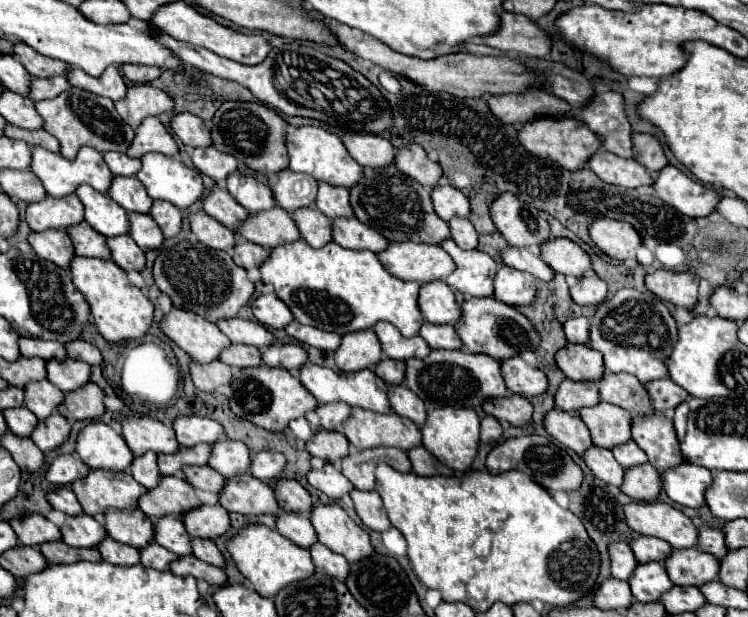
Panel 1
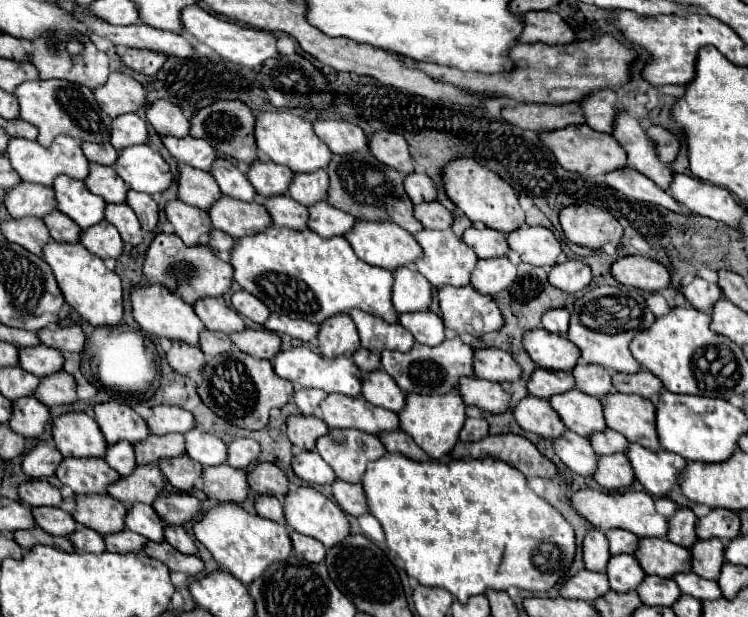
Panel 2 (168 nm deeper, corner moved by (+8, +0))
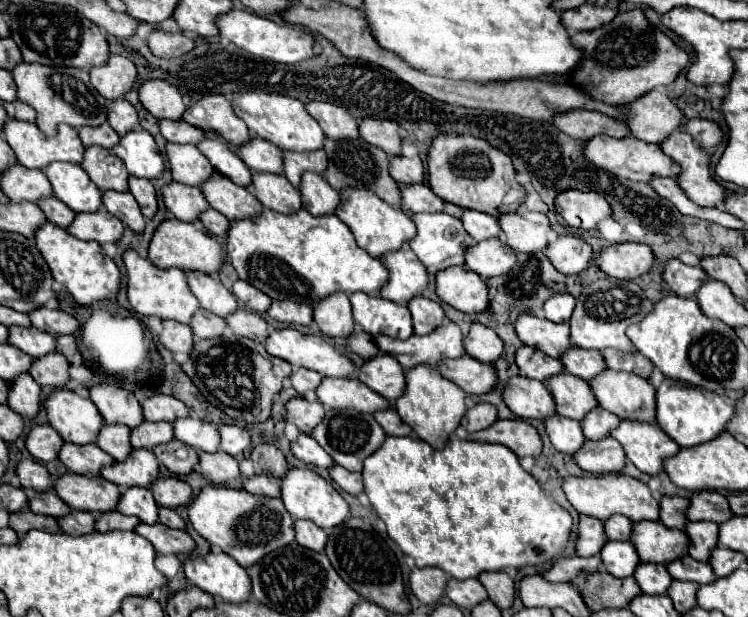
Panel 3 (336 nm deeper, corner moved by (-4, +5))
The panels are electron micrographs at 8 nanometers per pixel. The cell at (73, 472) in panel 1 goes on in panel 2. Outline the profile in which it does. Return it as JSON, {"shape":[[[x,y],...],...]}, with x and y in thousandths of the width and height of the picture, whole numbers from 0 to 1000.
{"shape":[[[53,715],[45,728],[32,734],[29,763],[43,776],[64,773],[64,770],[72,770],[75,757],[80,754],[80,744],[83,744],[83,737],[75,724],[64,721],[61,715]]]}

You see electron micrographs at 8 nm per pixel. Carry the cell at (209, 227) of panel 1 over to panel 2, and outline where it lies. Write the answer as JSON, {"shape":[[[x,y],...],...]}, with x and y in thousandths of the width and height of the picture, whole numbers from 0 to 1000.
{"shape":[[[230,323],[219,335],[222,355],[230,361],[235,381],[249,397],[265,397],[267,381],[278,381],[281,374],[281,355],[273,339],[265,339],[259,332],[249,332],[241,323]]]}

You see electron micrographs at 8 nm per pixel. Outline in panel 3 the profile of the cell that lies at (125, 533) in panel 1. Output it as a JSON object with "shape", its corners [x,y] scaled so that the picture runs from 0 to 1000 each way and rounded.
{"shape":[[[88,768],[80,771],[72,781],[72,794],[78,794],[78,804],[96,823],[96,827],[118,827],[123,833],[139,833],[139,827],[155,827],[160,814],[160,791],[155,791],[150,781],[134,775],[134,771],[107,771],[107,768]]]}

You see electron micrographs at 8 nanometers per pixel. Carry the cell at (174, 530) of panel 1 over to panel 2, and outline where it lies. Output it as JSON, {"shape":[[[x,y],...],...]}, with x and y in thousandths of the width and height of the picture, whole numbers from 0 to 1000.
{"shape":[[[179,815],[166,841],[166,851],[174,861],[187,864],[190,870],[201,874],[201,877],[219,877],[219,848],[217,841],[209,835],[209,828],[203,825],[203,818],[195,815]]]}

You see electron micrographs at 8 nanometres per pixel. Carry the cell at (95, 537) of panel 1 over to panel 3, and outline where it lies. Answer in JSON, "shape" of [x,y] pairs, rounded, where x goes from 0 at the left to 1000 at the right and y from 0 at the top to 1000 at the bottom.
{"shape":[[[53,797],[48,807],[40,810],[40,827],[48,833],[59,833],[59,836],[70,836],[70,840],[83,840],[86,833],[94,833],[91,817],[86,817],[86,810],[72,797]]]}

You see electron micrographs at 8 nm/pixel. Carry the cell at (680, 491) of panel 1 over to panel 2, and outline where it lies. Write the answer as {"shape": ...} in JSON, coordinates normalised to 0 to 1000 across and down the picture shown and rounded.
{"shape":[[[840,718],[837,724],[837,741],[848,760],[848,770],[850,776],[861,786],[861,793],[874,802],[874,806],[888,806],[893,796],[904,793],[906,789],[906,770],[909,763],[917,757],[917,747],[909,744],[909,737],[898,737],[896,731],[872,731],[872,728],[864,728],[853,718]]]}

